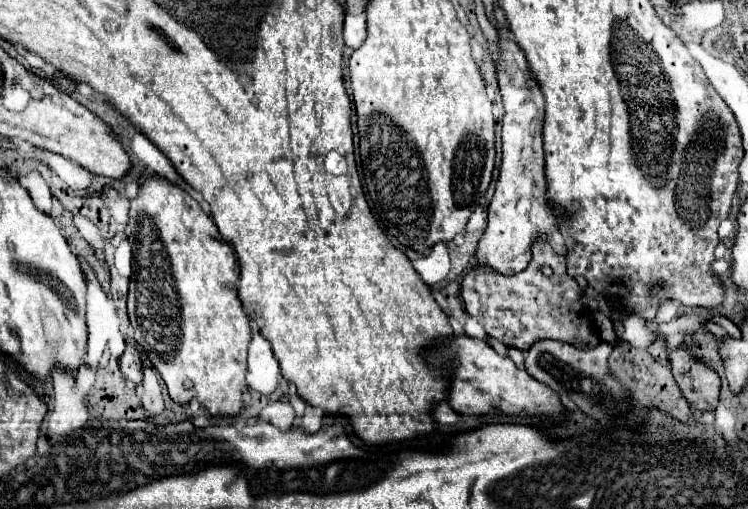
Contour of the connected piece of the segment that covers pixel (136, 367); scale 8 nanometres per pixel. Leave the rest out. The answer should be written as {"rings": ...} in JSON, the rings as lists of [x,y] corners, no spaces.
{"rings":[[[131,345],[125,347],[125,351],[119,359],[119,367],[121,367],[127,381],[131,381],[135,385],[141,381],[141,365],[143,363],[141,363],[141,355],[139,355],[137,347],[131,347]]]}

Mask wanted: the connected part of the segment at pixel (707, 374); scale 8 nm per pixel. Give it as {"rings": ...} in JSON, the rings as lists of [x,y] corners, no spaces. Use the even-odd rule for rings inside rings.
{"rings":[[[683,343],[669,347],[667,355],[683,397],[701,411],[713,411],[719,401],[719,375]]]}

